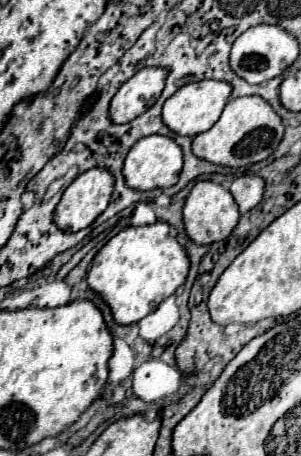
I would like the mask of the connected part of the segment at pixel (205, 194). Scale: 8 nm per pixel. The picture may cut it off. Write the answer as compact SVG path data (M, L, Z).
M210 180L196 182L184 202L184 228L186 228L186 234L190 236L190 240L196 244L222 242L236 228L238 220L240 220L240 212L238 212L238 206L236 206L232 194L226 188L222 188L220 184L210 182Z

